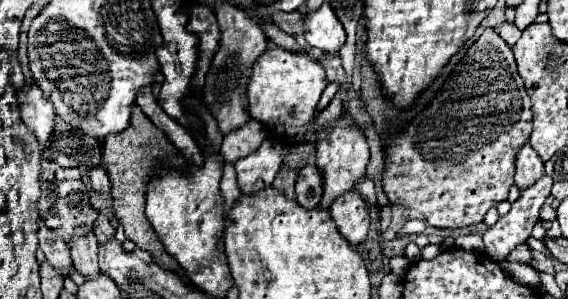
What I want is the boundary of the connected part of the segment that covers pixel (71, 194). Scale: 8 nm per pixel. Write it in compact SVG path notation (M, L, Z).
M64 180L56 186L58 202L54 204L54 210L48 212L46 222L50 228L58 230L58 236L62 236L66 244L70 244L76 230L92 228L94 220L98 218L98 210L92 208L88 190L82 180Z

